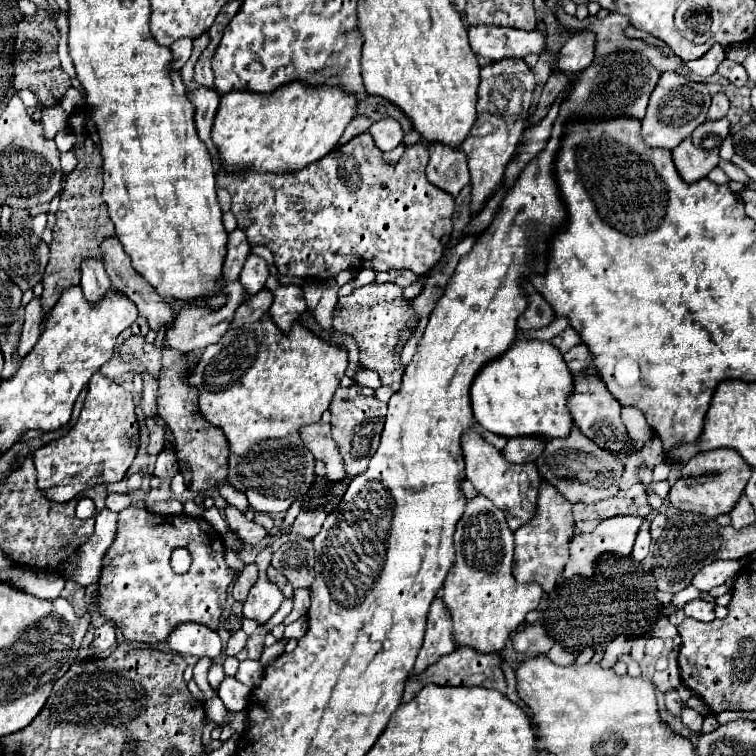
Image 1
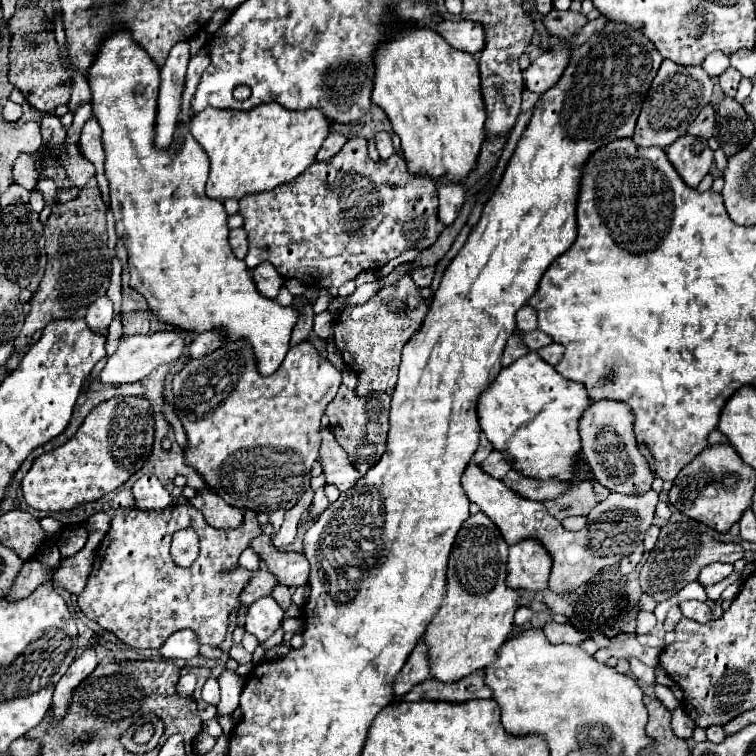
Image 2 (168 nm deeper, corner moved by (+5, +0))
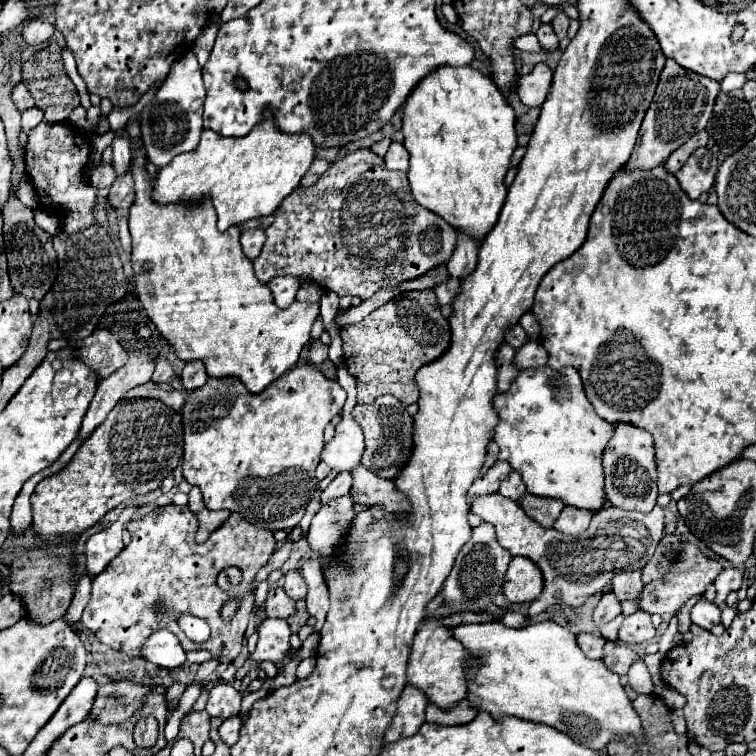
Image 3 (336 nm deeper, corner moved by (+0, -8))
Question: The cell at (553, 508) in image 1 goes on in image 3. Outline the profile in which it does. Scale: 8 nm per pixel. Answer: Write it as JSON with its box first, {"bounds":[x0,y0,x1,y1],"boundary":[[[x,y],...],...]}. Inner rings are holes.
{"bounds":[503,556,543,602],"boundary":[[[521,556],[509,562],[505,582],[503,582],[503,596],[509,602],[531,602],[543,590],[543,576],[539,576],[539,568],[531,564],[531,560],[523,560]]]}

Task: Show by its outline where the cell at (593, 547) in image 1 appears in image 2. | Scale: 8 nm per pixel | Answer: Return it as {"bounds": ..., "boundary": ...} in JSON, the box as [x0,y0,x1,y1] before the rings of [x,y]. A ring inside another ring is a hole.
{"bounds":[462,462,658,594],"boundary":[[[470,462],[462,476],[464,490],[470,502],[478,504],[480,510],[500,528],[504,540],[512,546],[524,538],[540,540],[552,556],[552,574],[550,574],[550,590],[562,594],[570,592],[582,584],[586,584],[596,572],[606,566],[620,564],[622,556],[634,552],[642,544],[644,532],[650,528],[654,518],[654,508],[658,504],[658,492],[650,490],[640,496],[622,496],[610,494],[596,508],[592,508],[588,516],[588,526],[578,532],[568,532],[558,520],[554,520],[542,502],[530,502],[512,488],[508,488],[502,480],[492,478],[482,470],[480,464]]]}

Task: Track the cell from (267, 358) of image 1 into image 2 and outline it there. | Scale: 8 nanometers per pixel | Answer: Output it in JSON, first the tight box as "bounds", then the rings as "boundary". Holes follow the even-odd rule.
{"bounds":[172,338,342,512],"boundary":[[[242,338],[220,346],[202,360],[186,360],[184,368],[172,380],[176,414],[188,434],[186,464],[202,474],[206,484],[230,506],[254,512],[292,508],[310,488],[310,470],[318,460],[320,448],[320,418],[340,384],[342,374],[308,340],[290,348],[280,368],[270,376],[258,372],[254,350]]]}

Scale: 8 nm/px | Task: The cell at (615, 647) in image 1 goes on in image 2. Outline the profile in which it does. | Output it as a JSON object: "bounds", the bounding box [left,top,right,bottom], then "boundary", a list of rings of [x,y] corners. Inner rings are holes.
{"bounds":[628,658,656,686],"boundary":[[[628,658],[628,662],[630,662],[630,674],[632,674],[636,680],[640,680],[640,682],[644,682],[644,684],[648,684],[648,686],[652,686],[652,684],[656,682],[656,680],[654,680],[654,668],[642,664],[642,662],[636,660],[636,658]]]}

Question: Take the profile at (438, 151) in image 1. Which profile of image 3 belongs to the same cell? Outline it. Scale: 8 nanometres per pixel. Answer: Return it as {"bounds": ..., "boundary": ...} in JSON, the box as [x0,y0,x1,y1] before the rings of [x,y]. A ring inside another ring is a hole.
{"bounds":[447,234,479,280],"boundary":[[[459,234],[457,248],[455,248],[455,252],[453,252],[453,256],[447,264],[449,276],[459,278],[459,280],[469,276],[477,266],[477,252],[479,252],[479,246],[475,244],[475,240],[471,240],[469,236]]]}

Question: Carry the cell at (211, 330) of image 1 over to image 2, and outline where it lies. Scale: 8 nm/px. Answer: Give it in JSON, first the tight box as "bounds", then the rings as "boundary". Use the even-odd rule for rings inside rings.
{"bounds":[100,328,188,384],"boundary":[[[170,328],[170,330],[158,330],[154,334],[148,334],[148,336],[128,336],[128,338],[122,338],[118,350],[108,358],[106,366],[100,370],[100,380],[104,384],[124,384],[124,382],[138,382],[142,378],[146,378],[150,374],[150,370],[154,370],[156,366],[160,364],[172,364],[176,360],[180,360],[186,352],[186,342],[184,342],[184,336],[188,332],[186,330],[176,330],[176,328]]]}

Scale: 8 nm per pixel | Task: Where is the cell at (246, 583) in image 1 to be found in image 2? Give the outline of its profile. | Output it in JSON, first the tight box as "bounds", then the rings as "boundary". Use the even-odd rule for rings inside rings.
{"bounds":[240,570,278,606],"boundary":[[[256,570],[256,572],[252,572],[250,582],[240,592],[240,602],[244,606],[250,606],[254,600],[268,596],[276,584],[278,584],[278,580],[274,574],[270,574],[268,570]]]}

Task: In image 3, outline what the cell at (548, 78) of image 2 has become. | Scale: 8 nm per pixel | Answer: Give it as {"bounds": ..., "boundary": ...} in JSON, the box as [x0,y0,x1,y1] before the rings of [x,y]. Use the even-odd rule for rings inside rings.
{"bounds":[517,64,553,108],"boundary":[[[537,64],[533,72],[519,78],[517,84],[517,96],[527,108],[539,108],[545,102],[547,90],[551,86],[553,72],[547,68],[547,64]]]}

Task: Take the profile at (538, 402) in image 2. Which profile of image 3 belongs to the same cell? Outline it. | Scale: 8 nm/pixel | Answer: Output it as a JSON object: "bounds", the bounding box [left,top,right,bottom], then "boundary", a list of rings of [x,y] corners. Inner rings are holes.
{"bounds":[493,366,613,512],"boundary":[[[549,366],[527,368],[517,374],[511,382],[511,388],[503,394],[497,394],[493,400],[495,412],[499,416],[499,424],[493,428],[493,440],[499,444],[499,460],[511,464],[513,470],[521,472],[523,482],[527,484],[527,492],[533,496],[555,498],[565,506],[597,512],[605,502],[603,488],[603,450],[613,436],[613,424],[599,418],[585,396],[583,384],[575,368],[565,366],[553,370]]]}

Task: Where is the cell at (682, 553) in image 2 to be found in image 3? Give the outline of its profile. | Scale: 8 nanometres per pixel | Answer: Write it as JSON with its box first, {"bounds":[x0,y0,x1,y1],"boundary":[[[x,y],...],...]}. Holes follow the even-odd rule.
{"bounds":[639,542,721,614],"boundary":[[[683,542],[683,550],[679,554],[679,560],[673,564],[671,572],[663,580],[655,580],[645,586],[645,590],[639,596],[639,610],[647,614],[675,614],[691,596],[703,594],[705,588],[717,578],[721,572],[721,564],[701,554],[701,550],[689,542]]]}

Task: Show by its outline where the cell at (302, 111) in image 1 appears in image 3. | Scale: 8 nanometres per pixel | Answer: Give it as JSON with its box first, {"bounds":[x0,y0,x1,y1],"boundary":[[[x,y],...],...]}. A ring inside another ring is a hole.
{"bounds":[153,112,315,231],"boundary":[[[265,112],[263,124],[243,138],[223,138],[203,130],[201,142],[193,152],[175,156],[159,170],[153,186],[153,200],[157,204],[195,204],[209,198],[217,212],[219,230],[239,224],[242,224],[241,231],[258,228],[261,222],[253,218],[271,216],[281,206],[283,198],[299,186],[313,158],[315,144],[311,144],[309,136],[287,136],[279,132],[271,114]]]}

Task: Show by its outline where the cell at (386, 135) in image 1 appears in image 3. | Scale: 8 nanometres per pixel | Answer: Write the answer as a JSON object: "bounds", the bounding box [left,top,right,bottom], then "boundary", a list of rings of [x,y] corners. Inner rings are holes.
{"bounds":[385,142,409,172],"boundary":[[[393,142],[385,154],[385,166],[389,170],[401,170],[407,172],[409,170],[409,152],[403,146],[403,142]]]}

